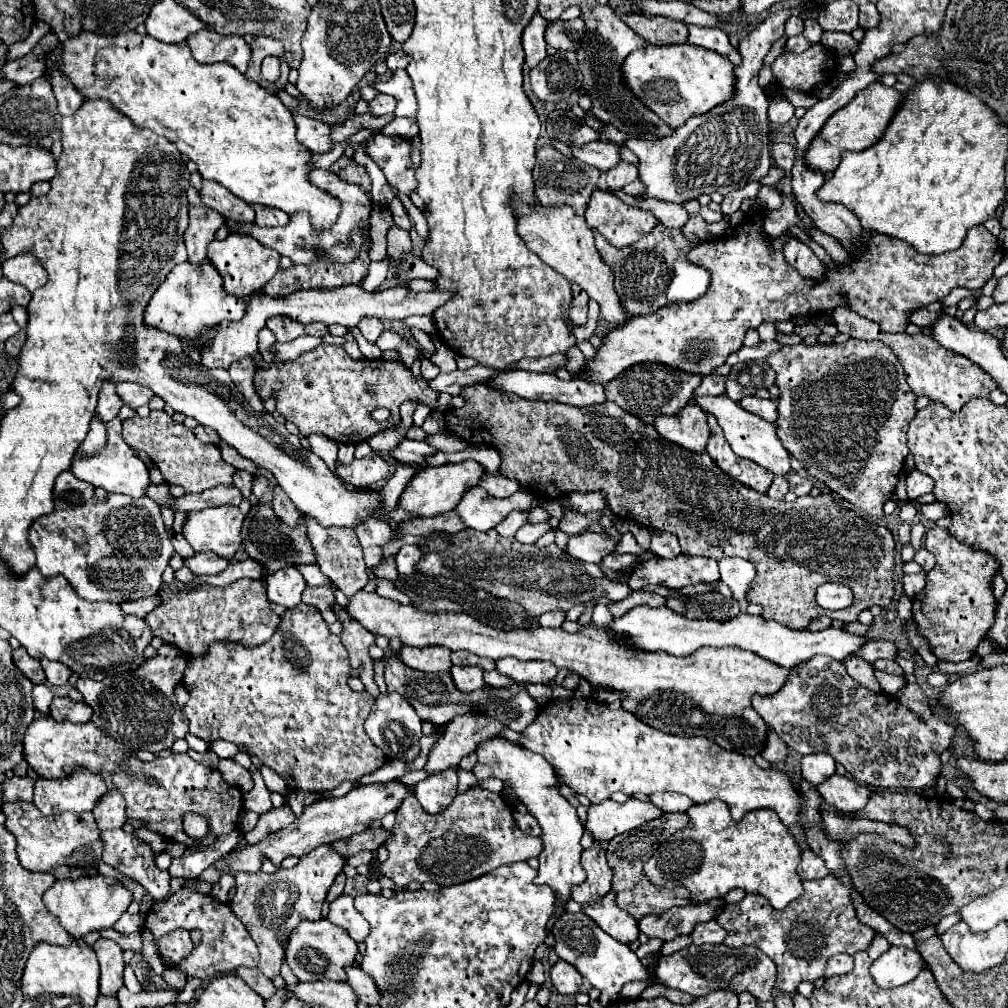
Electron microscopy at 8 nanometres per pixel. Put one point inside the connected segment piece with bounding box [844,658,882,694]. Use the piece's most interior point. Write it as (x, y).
(861, 671)

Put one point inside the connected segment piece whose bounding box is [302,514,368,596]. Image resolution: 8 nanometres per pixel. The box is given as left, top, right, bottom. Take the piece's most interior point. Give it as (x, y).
(338, 553)

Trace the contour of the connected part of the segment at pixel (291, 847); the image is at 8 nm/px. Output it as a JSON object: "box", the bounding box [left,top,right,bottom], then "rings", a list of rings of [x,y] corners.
{"box":[214,780,412,874],"rings":[[[388,780],[388,782],[380,782],[380,784],[368,784],[368,786],[360,786],[350,790],[346,796],[342,798],[326,798],[320,802],[314,802],[310,806],[304,808],[304,814],[300,818],[294,820],[294,824],[290,824],[288,828],[266,836],[266,840],[262,840],[260,844],[242,848],[242,850],[234,850],[230,856],[214,862],[216,868],[222,868],[228,874],[236,874],[236,872],[258,872],[260,864],[262,864],[262,856],[268,856],[272,862],[282,862],[286,856],[306,856],[310,850],[334,842],[334,840],[342,840],[342,838],[350,838],[352,834],[364,832],[374,820],[384,818],[388,812],[396,812],[402,804],[402,800],[412,792],[412,786],[400,782],[400,780]]]}

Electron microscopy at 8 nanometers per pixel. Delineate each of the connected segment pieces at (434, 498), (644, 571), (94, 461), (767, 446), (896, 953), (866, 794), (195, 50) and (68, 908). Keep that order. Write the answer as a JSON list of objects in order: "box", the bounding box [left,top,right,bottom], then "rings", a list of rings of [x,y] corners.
[{"box":[398,460,484,518],"rings":[[[464,460],[460,464],[444,464],[438,468],[426,468],[414,474],[414,478],[406,484],[398,506],[408,512],[408,514],[418,514],[422,518],[430,518],[430,516],[438,516],[444,512],[450,512],[454,508],[454,504],[462,498],[462,492],[466,492],[468,488],[476,486],[480,476],[482,476],[484,468],[474,462],[474,460]]]},{"box":[628,554,718,590],"rings":[[[680,554],[676,560],[656,560],[650,558],[640,566],[640,570],[632,572],[628,586],[632,590],[640,590],[646,584],[660,584],[674,590],[686,588],[688,584],[698,582],[714,582],[718,580],[718,564],[710,558],[700,556],[684,556]]]},{"box":[72,418,150,498],"rings":[[[120,418],[110,420],[110,424],[106,424],[106,430],[108,430],[108,446],[104,448],[104,452],[96,454],[94,458],[88,458],[88,460],[76,460],[72,464],[72,474],[88,484],[102,486],[106,492],[120,492],[120,494],[128,494],[132,498],[146,496],[146,488],[150,486],[148,468],[140,460],[140,456],[136,456],[136,452],[124,442]]]},{"box":[696,396,790,476],"rings":[[[704,396],[704,398],[696,398],[696,404],[704,410],[716,416],[720,428],[724,430],[724,436],[728,440],[728,444],[732,446],[732,450],[742,456],[748,458],[756,464],[760,464],[762,468],[766,468],[768,472],[772,472],[774,476],[786,476],[790,472],[790,452],[784,448],[784,444],[780,442],[780,438],[776,436],[776,426],[762,420],[760,416],[754,416],[750,412],[746,412],[738,402],[732,402],[726,396]]]},{"box":[870,946,922,988],"rings":[[[890,946],[874,964],[870,966],[870,974],[880,988],[896,988],[908,984],[922,970],[920,956],[916,950],[908,950],[902,946]]]},{"box":[818,776,870,814],"rings":[[[830,776],[830,780],[822,782],[818,786],[818,792],[822,798],[826,798],[826,802],[846,814],[852,812],[860,812],[862,808],[866,808],[868,800],[870,800],[870,788],[858,784],[854,778],[848,776]]]},{"box":[188,30,252,74],"rings":[[[200,30],[188,36],[188,46],[200,64],[228,62],[242,74],[248,70],[248,60],[252,58],[252,48],[242,36],[224,36],[210,30]]]},{"box":[44,876,132,936],"rings":[[[88,876],[82,880],[60,880],[46,894],[44,904],[50,914],[60,920],[60,926],[70,936],[86,936],[94,930],[112,928],[114,922],[126,912],[132,902],[132,892],[116,878],[106,876]]]}]

